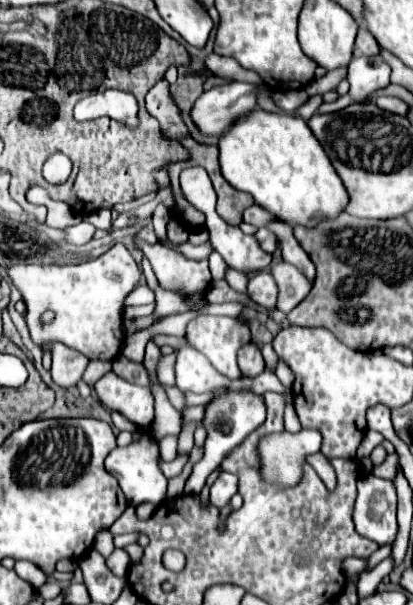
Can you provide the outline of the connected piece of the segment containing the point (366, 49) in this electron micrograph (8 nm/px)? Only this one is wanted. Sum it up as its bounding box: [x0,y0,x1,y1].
[354,25,380,57]

